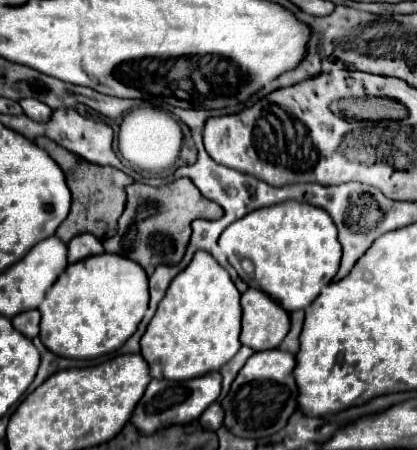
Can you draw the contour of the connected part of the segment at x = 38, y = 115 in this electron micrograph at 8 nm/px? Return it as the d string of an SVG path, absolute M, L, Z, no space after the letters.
M22 98L20 106L24 108L26 116L30 116L36 122L46 122L52 116L52 108L46 106L44 102L36 100L36 98Z

